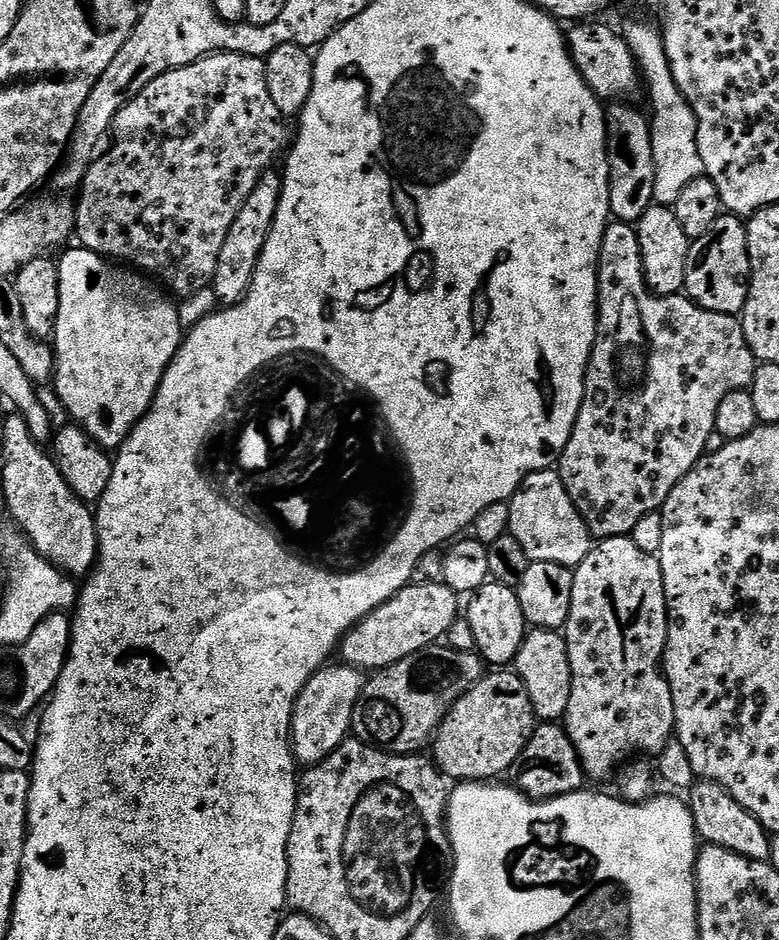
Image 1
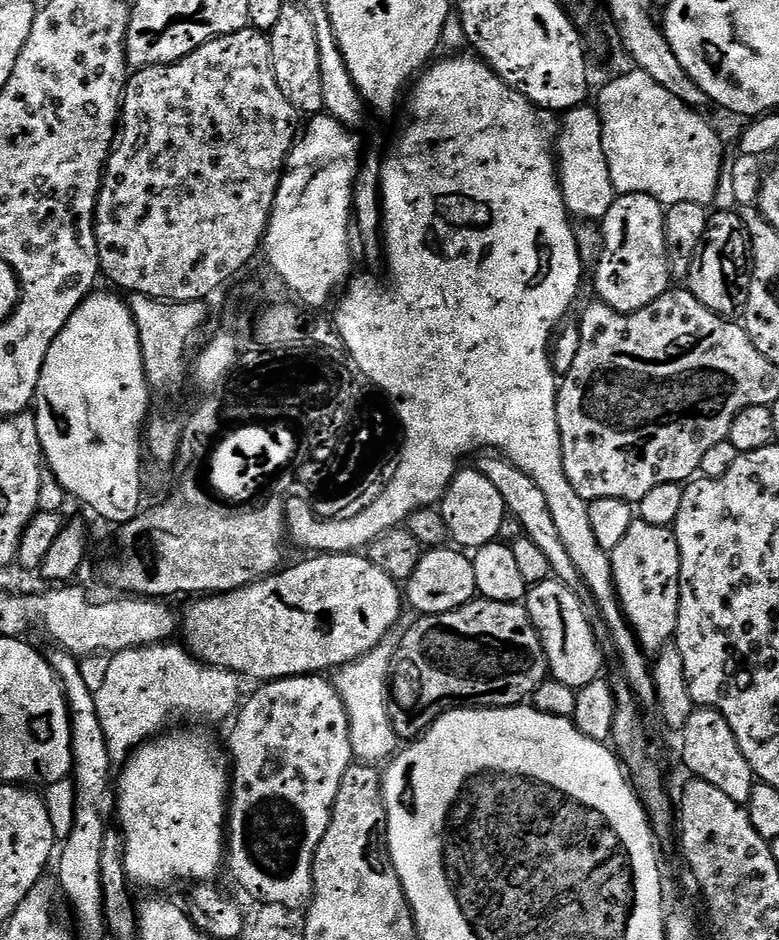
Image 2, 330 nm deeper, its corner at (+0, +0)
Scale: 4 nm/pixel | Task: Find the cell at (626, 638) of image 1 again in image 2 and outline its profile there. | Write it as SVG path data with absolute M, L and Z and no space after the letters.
M633 519L630 530L618 546L610 553L612 557L612 577L616 587L616 598L624 617L636 634L636 640L641 648L649 654L657 654L667 645L673 643L678 626L678 606L680 605L680 551L676 534L672 528L650 526L650 522Z

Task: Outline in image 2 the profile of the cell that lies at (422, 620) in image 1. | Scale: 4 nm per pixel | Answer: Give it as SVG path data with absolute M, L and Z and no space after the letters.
M336 550L333 556L322 556L323 554L312 554L308 560L300 560L297 564L289 563L273 576L265 576L263 580L255 580L252 584L242 586L233 592L217 592L215 594L204 594L196 600L188 609L182 612L182 636L184 632L183 647L191 653L192 657L199 660L201 664L214 668L223 668L233 672L240 678L249 676L255 682L271 682L274 680L285 680L287 676L310 676L313 674L328 674L333 670L343 667L344 664L352 663L362 658L368 651L389 639L388 631L395 626L400 618L400 604L402 608L402 588L397 581L390 578L390 574L378 570L374 562L368 560L367 555L357 554L349 550Z

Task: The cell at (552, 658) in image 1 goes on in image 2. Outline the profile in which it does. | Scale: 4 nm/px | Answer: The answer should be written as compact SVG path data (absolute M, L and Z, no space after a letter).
M549 578L529 587L526 607L538 630L551 679L575 689L590 686L590 682L601 679L600 666L604 660L600 654L600 642L584 613L584 604L574 592L562 581Z

